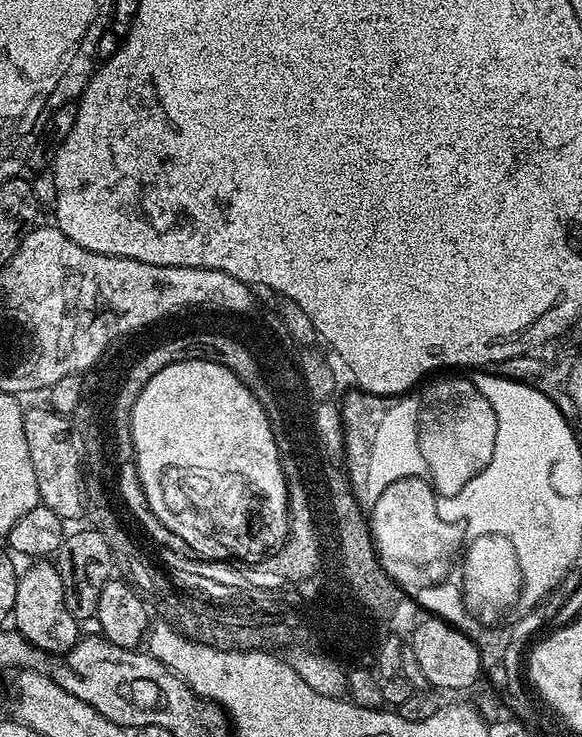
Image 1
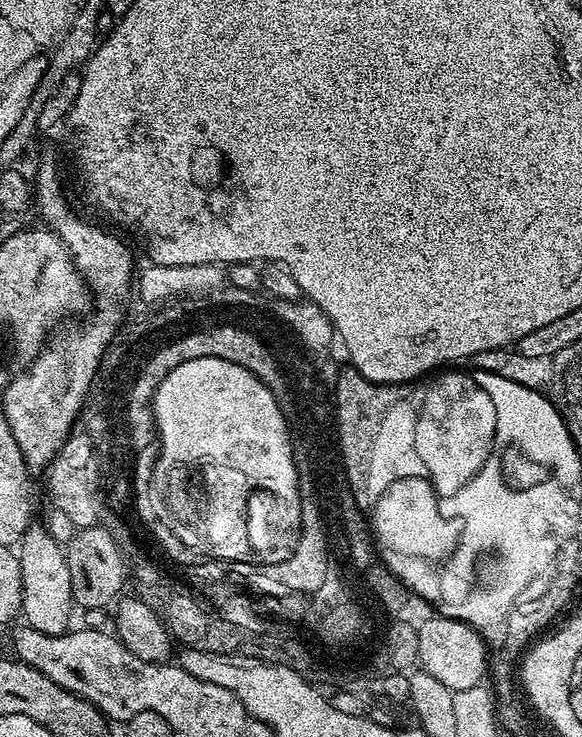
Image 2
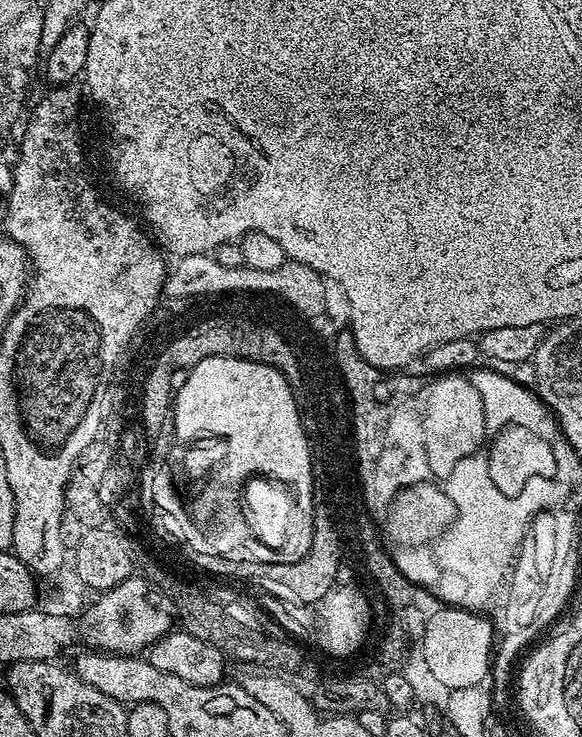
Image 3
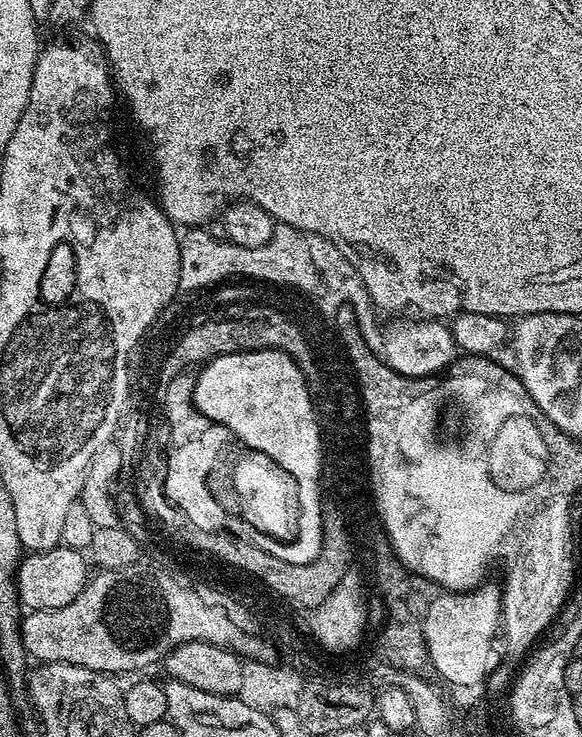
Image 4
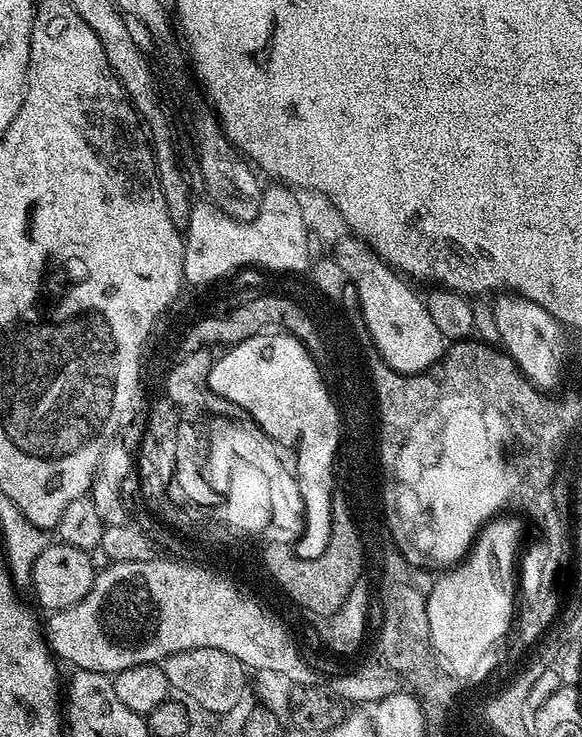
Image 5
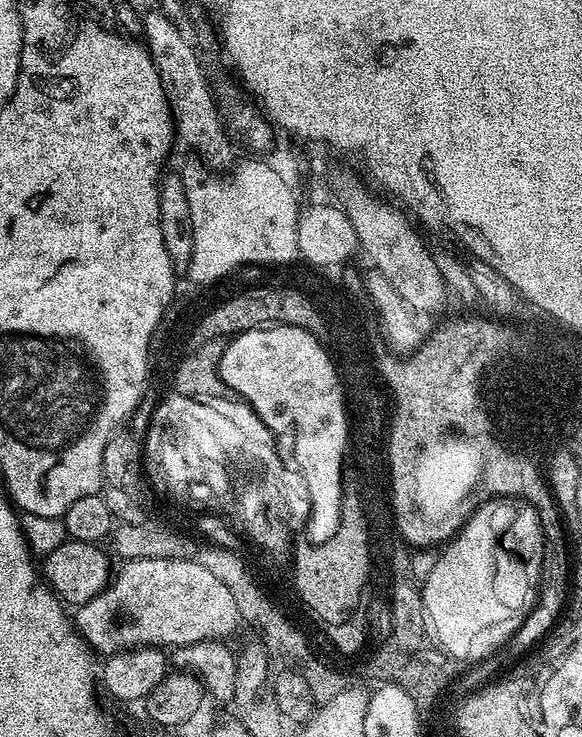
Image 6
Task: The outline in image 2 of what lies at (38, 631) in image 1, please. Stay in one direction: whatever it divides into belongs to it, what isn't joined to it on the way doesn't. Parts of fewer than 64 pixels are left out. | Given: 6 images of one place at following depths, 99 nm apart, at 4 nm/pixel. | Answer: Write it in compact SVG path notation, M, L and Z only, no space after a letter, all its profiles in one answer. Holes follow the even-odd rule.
M33 523L18 541L20 573L22 574L22 616L27 627L42 634L62 636L69 631L72 620L72 579L70 566L61 541L49 534L43 523Z

